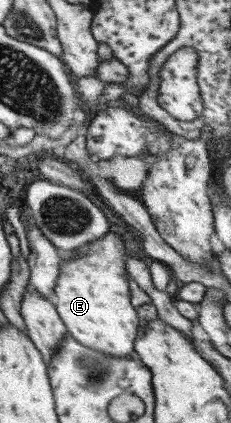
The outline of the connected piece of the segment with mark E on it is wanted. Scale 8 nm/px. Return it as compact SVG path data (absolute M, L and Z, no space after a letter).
M107 232L100 239L101 250L95 250L91 246L84 252L77 249L78 253L71 259L63 261L56 285L52 295L56 313L72 340L76 340L90 350L102 353L112 358L130 358L133 354L133 343L139 331L139 320L136 311L130 304L130 289L127 280L130 278L124 269L124 244L118 234Z

